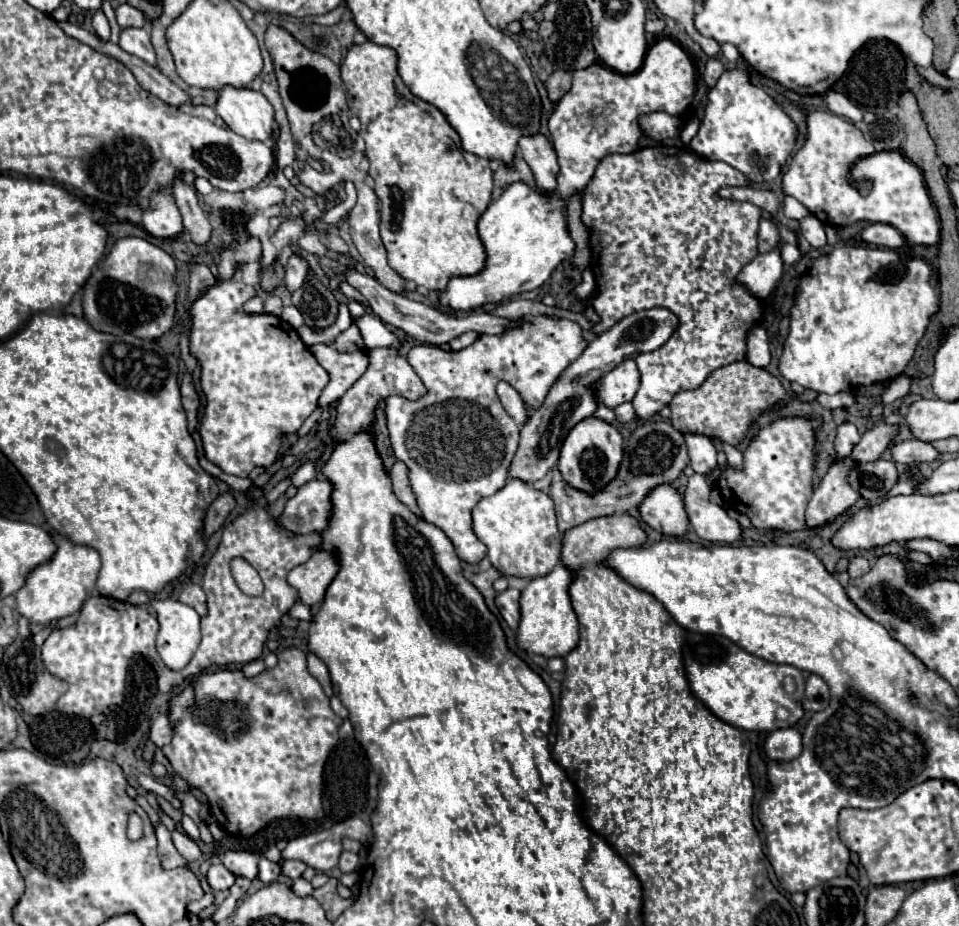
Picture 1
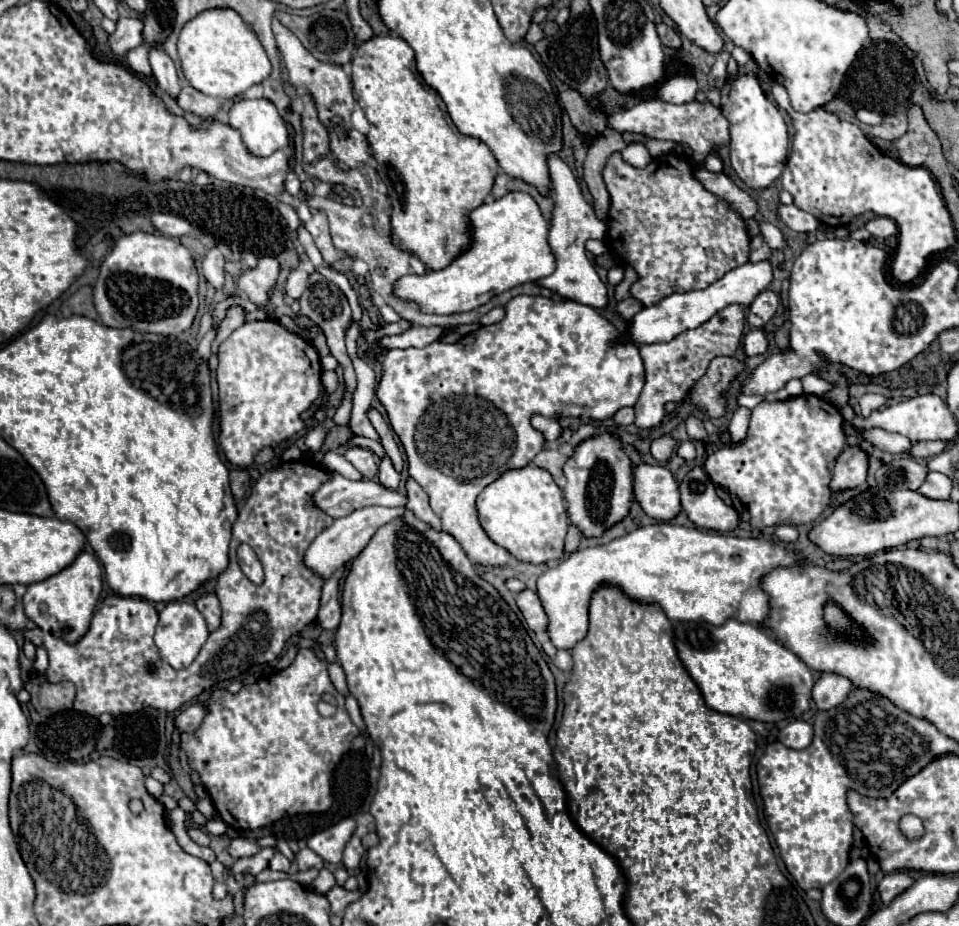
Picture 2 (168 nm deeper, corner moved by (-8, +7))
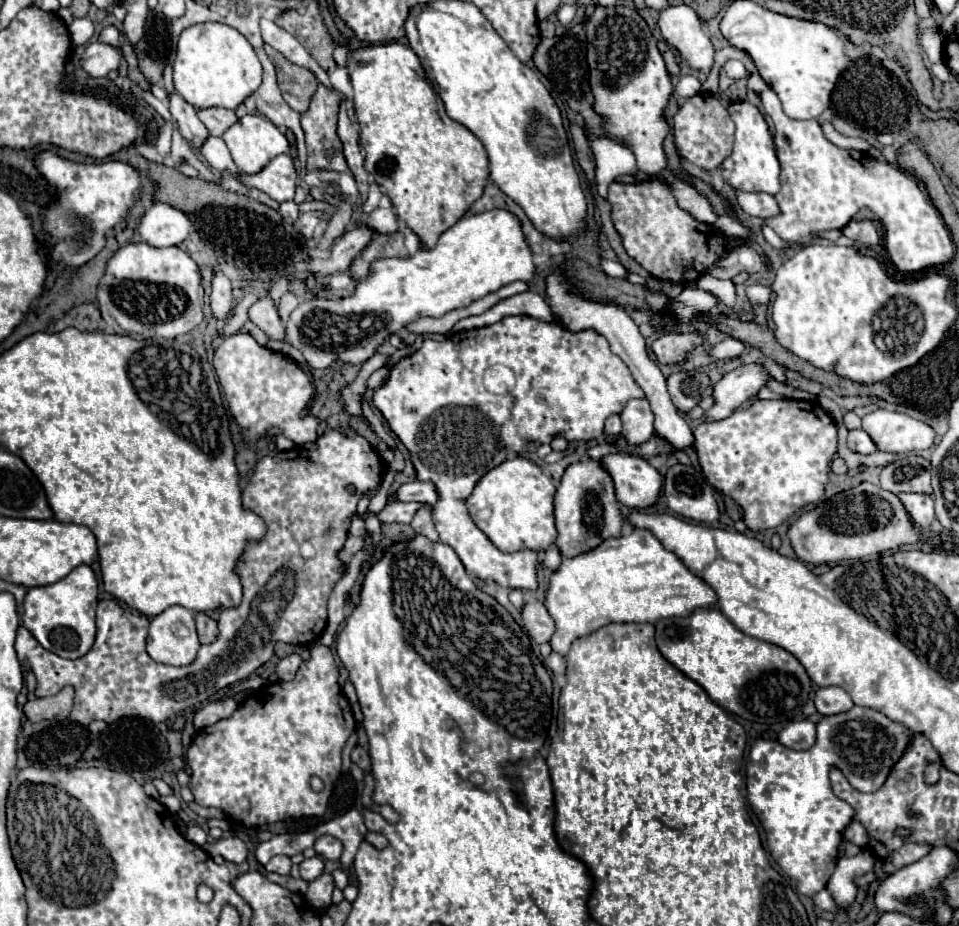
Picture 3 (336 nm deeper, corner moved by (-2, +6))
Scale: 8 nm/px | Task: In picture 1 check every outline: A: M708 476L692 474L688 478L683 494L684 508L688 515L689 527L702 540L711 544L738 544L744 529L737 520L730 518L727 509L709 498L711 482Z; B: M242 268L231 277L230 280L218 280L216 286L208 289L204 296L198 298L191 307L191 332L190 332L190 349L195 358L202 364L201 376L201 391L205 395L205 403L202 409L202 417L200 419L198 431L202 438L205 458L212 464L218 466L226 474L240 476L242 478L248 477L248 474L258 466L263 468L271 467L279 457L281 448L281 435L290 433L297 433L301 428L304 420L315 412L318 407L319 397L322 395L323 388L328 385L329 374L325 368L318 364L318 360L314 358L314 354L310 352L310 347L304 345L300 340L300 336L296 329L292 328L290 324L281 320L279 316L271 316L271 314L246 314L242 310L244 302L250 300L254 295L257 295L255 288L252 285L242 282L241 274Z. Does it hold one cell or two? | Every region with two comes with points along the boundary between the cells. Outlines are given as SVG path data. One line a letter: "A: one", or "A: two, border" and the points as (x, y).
A: one
B: one

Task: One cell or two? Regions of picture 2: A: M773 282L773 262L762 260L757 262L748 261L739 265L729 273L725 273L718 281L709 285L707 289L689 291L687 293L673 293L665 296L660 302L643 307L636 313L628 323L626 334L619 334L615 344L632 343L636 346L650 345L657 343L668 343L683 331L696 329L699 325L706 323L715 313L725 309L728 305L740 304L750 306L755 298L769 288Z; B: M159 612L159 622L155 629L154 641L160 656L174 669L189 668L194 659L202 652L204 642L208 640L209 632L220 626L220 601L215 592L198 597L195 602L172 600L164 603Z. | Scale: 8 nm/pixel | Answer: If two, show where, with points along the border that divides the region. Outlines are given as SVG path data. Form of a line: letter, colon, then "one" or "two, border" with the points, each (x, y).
A: one
B: two, border (195, 602), (195, 606), (203, 616), (209, 631)

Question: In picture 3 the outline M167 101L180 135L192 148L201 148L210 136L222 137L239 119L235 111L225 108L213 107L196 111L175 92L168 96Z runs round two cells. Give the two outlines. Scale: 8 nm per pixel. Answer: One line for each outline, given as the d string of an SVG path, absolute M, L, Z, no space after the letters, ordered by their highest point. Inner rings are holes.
M175 92L168 96L167 101L172 117L176 120L177 129L185 138L185 142L192 148L201 148L211 134L207 126L198 118L195 108Z
M218 107L198 110L197 116L207 126L211 136L217 137L222 137L224 132L239 119L235 111Z

